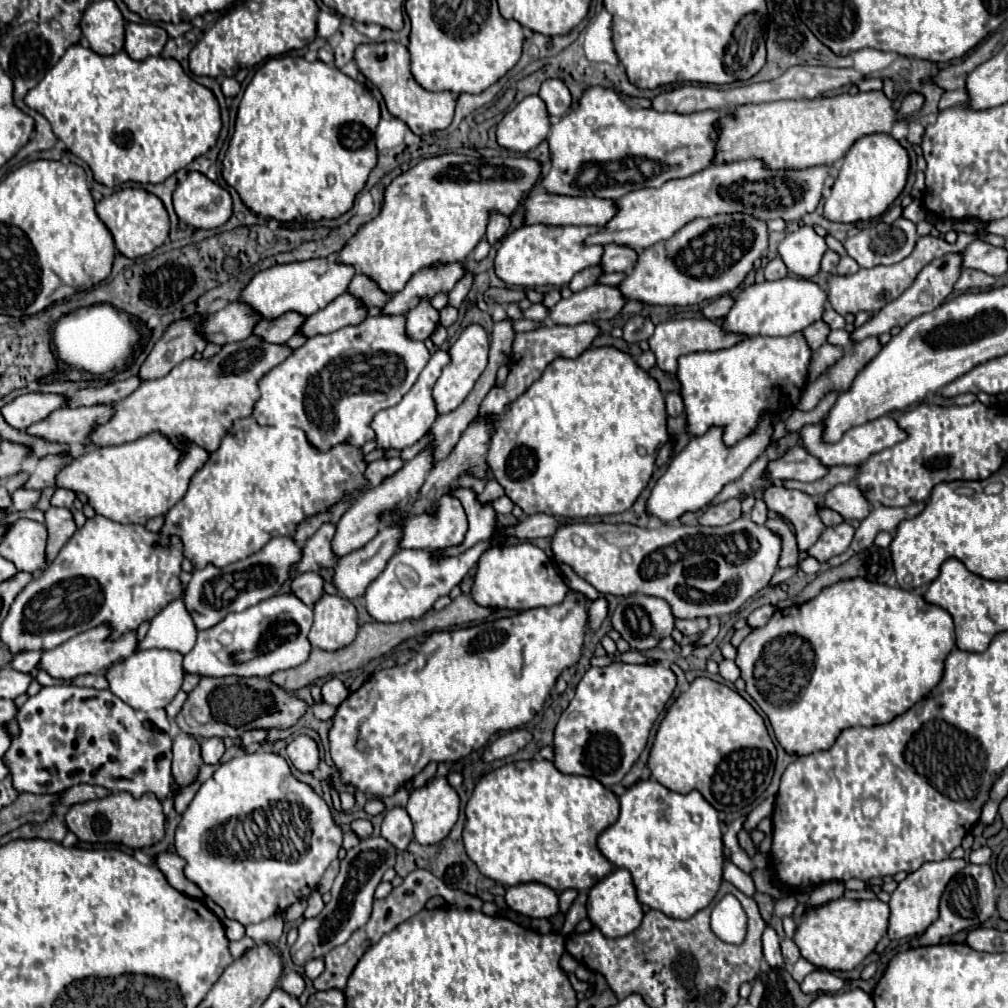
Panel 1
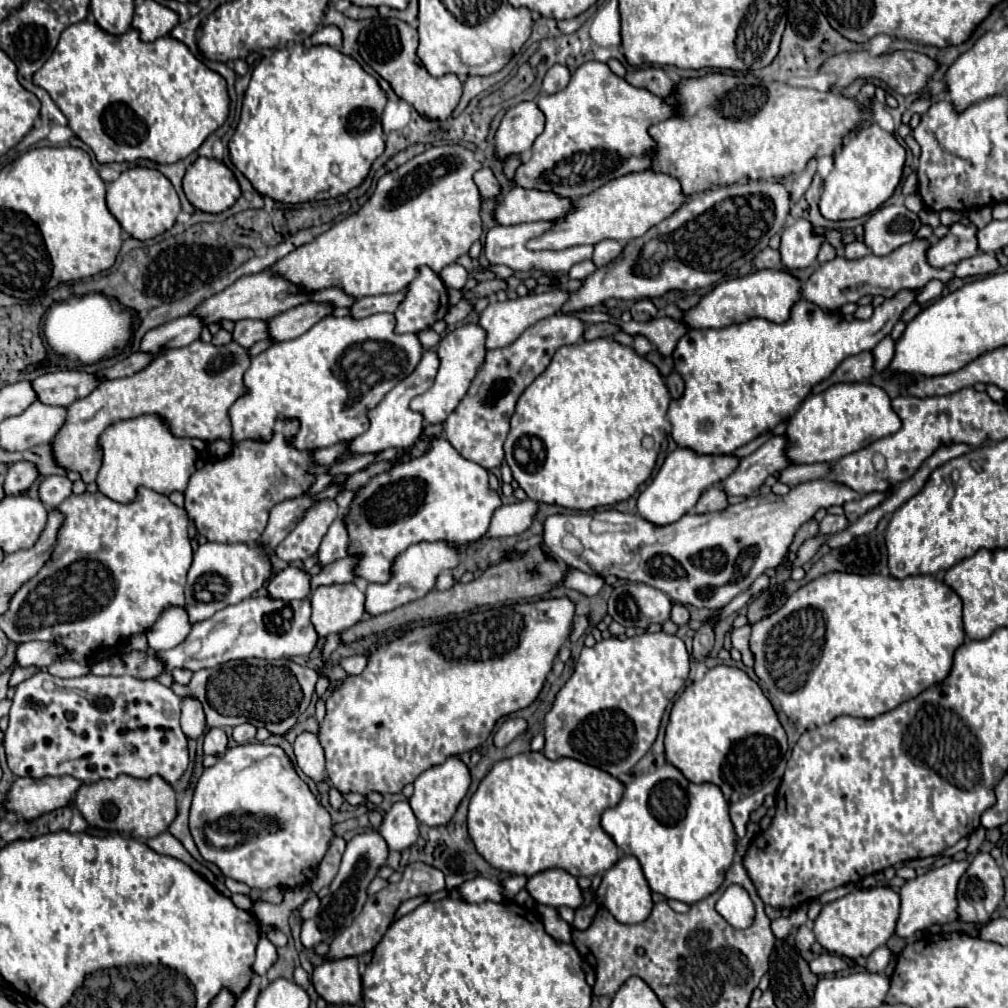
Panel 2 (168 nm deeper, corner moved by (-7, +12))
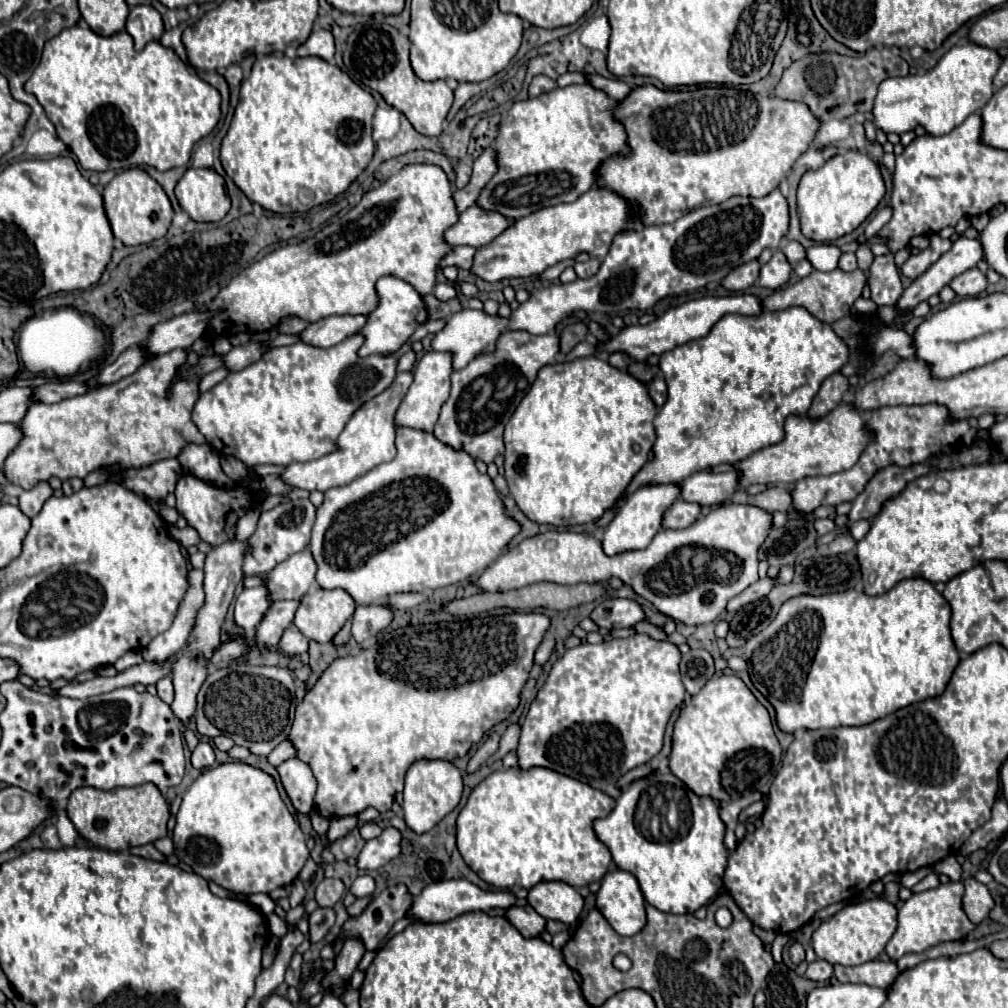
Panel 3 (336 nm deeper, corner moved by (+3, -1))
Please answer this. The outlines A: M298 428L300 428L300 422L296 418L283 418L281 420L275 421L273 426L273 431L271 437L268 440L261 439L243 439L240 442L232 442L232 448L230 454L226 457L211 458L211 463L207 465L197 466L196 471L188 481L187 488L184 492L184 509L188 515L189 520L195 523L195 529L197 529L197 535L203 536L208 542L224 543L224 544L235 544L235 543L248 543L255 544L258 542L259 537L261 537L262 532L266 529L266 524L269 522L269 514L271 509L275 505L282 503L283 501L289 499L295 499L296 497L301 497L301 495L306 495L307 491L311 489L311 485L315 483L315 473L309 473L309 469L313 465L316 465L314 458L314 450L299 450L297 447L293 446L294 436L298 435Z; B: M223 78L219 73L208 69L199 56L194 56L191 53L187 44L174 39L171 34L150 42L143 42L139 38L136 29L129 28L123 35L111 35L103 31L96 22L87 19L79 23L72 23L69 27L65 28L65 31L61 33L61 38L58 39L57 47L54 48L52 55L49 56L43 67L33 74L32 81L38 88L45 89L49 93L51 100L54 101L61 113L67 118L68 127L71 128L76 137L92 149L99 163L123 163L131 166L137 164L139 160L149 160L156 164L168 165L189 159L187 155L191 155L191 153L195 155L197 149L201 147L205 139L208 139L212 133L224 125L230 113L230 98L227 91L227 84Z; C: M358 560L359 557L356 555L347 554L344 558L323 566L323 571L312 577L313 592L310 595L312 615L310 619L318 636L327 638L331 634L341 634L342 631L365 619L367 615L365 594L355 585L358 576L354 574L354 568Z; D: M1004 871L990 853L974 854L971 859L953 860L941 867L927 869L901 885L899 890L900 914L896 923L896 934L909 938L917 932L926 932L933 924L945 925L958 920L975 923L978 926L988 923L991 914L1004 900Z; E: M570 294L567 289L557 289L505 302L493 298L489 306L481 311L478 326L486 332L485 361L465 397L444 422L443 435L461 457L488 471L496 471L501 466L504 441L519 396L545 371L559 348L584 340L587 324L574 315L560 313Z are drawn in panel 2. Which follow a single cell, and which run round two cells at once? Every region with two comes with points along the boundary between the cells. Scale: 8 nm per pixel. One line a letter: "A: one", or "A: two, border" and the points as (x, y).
A: one
B: one
C: two, border (354, 584), (352, 582), (342, 582), (319, 585), (313, 590)
D: two, border (970, 859), (968, 866), (958, 879), (956, 887), (955, 911), (958, 919)
E: two, border (559, 313), (537, 320), (507, 346), (487, 350)

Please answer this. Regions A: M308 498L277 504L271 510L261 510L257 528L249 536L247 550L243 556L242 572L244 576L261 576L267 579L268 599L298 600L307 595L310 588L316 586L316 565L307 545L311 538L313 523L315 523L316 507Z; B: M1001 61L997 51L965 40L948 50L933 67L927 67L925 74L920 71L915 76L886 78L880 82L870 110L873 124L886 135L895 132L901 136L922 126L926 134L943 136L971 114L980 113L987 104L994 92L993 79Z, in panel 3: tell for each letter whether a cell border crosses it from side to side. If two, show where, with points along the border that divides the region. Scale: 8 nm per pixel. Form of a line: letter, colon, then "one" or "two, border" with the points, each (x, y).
A: two, border (306, 549), (289, 555), (264, 575)
B: one

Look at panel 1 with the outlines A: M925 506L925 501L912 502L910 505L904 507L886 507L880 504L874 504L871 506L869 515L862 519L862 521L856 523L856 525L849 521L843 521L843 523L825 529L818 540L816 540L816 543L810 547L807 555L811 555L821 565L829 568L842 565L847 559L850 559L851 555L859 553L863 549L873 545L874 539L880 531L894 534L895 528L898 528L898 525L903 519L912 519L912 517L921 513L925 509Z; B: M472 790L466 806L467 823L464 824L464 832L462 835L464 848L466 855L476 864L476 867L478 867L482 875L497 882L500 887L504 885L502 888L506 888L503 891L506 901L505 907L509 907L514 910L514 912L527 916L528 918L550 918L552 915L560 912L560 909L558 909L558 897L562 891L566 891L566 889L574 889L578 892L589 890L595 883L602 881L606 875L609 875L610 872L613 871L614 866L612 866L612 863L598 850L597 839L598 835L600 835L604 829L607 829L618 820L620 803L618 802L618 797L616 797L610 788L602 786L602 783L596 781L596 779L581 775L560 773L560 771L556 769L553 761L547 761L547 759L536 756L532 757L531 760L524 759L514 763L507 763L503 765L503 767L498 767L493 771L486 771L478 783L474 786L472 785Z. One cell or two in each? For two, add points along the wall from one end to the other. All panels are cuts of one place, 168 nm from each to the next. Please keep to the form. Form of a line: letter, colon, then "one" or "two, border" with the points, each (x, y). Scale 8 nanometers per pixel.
A: two, border (856, 525), (848, 546), (839, 554), (835, 554), (826, 565)
B: two, border (506, 888), (522, 882), (536, 881), (547, 884), (558, 894)

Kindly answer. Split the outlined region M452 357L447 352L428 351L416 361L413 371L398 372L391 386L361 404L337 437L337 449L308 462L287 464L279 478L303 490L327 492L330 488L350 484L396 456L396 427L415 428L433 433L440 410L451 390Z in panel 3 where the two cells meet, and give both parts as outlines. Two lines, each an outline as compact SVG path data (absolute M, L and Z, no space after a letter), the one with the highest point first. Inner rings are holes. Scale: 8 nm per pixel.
M428 351L420 359L418 358L412 371L413 380L395 412L396 427L415 428L433 433L435 424L439 420L441 407L450 395L450 377L453 371L452 357L447 352Z
M412 371L398 372L389 388L355 410L337 437L337 449L316 460L287 464L285 470L279 474L279 478L295 489L300 488L309 492L318 490L325 493L330 488L350 484L356 477L363 476L372 468L393 460L396 456L394 416L412 380Z

